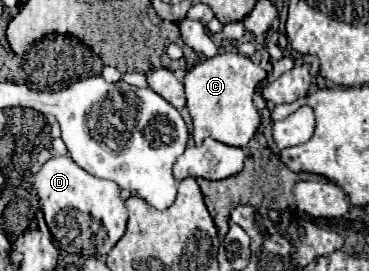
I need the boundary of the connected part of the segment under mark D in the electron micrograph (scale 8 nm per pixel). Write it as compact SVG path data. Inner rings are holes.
M52 157L36 173L36 189L40 197L40 209L54 241L66 253L76 255L106 255L126 231L128 211L118 195L118 185L108 179L98 179L78 167L70 157ZM94 219L106 229L108 237L94 233Z

